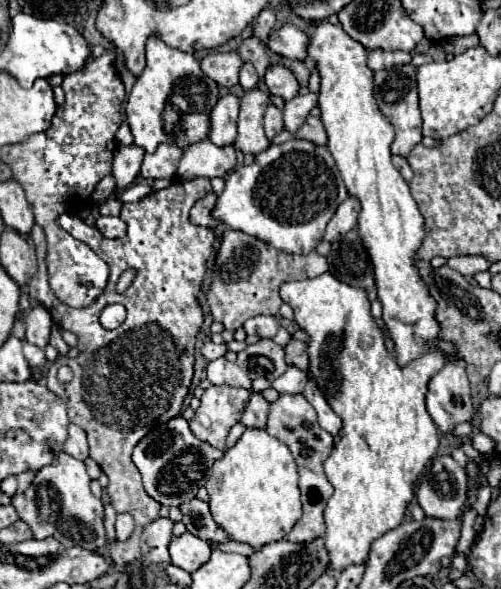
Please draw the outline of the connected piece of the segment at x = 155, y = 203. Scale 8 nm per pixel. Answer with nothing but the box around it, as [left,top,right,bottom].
[28,179,214,565]

